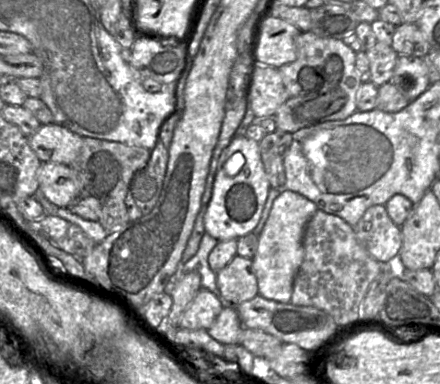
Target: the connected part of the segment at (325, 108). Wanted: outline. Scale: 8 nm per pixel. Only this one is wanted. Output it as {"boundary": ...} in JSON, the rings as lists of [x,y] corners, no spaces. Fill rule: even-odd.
{"boundary":[[[300,32],[295,40],[297,58],[279,69],[286,100],[274,115],[278,132],[295,133],[320,123],[348,118],[357,109],[357,92],[362,82],[356,69],[356,52],[342,40]]]}

